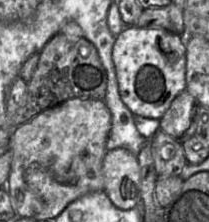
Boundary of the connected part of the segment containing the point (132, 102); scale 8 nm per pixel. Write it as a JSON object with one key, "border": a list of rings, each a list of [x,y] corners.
{"border":[[[130,25],[117,36],[112,58],[121,100],[134,115],[161,119],[175,97],[186,90],[186,36],[183,34]]]}

